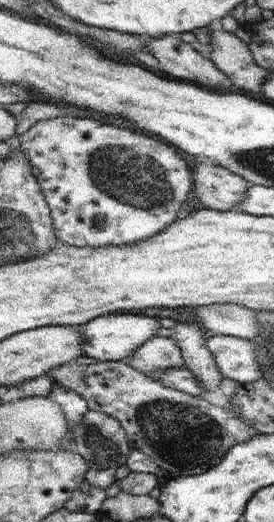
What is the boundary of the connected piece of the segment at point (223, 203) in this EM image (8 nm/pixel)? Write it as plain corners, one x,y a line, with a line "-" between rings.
198,164
192,170
196,196
204,208
226,212
242,204
250,187
243,177
219,165

